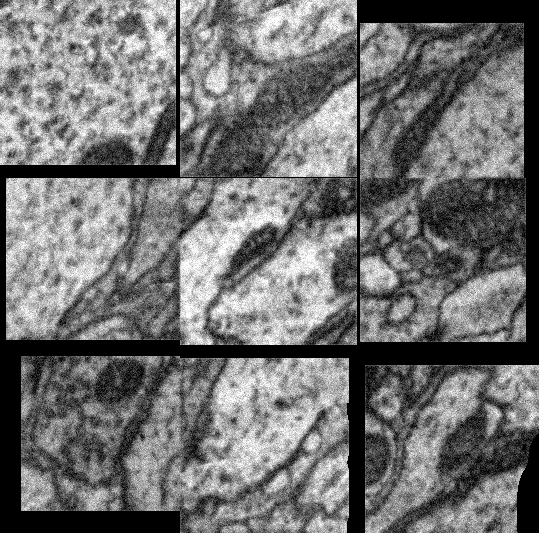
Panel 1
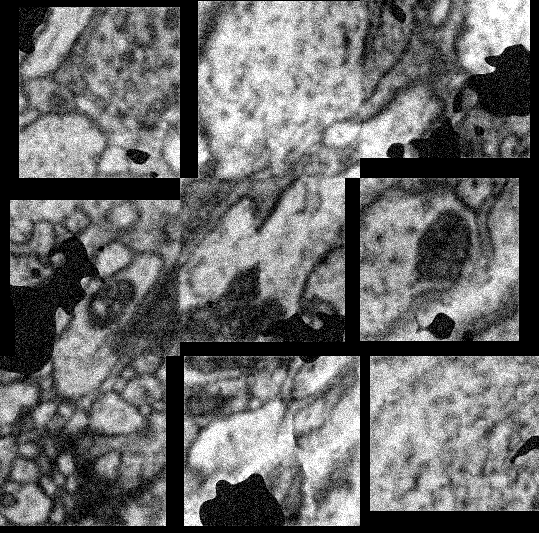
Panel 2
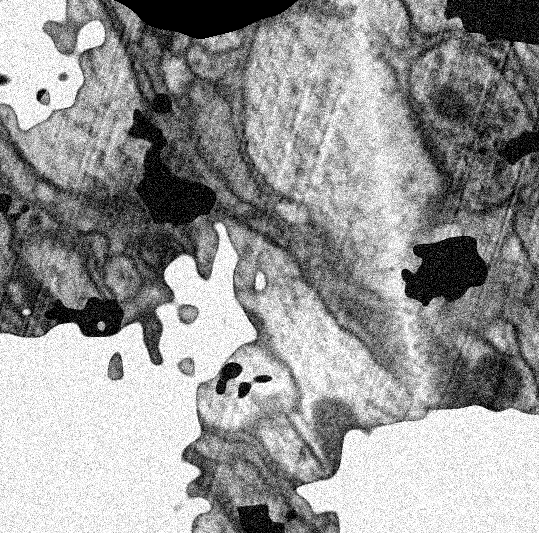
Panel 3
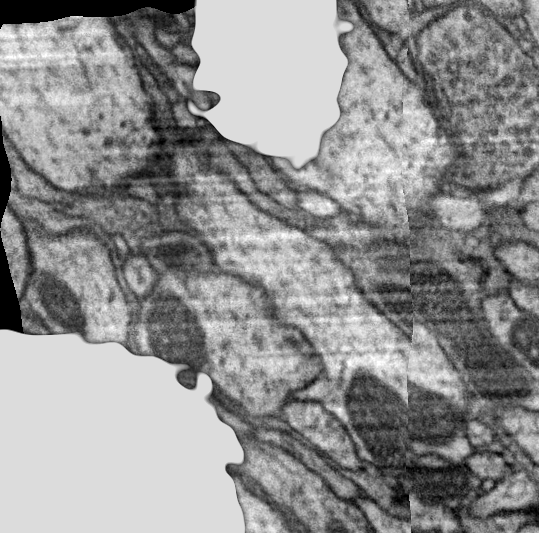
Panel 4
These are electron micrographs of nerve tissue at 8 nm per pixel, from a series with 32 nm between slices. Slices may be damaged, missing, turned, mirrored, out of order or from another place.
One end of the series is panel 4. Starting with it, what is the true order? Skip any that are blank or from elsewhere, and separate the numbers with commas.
4, 2, 3, 1

